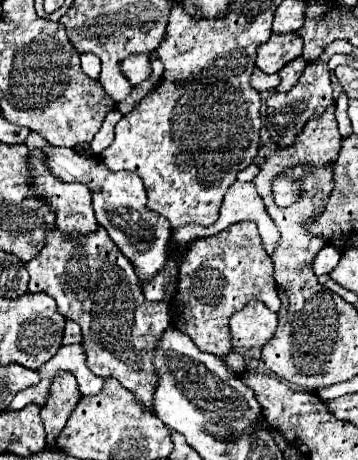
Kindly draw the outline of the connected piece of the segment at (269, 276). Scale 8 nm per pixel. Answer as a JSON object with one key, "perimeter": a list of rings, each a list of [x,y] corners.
{"perimeter":[[[253,222],[231,224],[231,228],[195,240],[179,264],[179,284],[171,306],[171,324],[191,336],[203,352],[223,356],[233,350],[229,336],[229,318],[251,300],[265,302],[273,312],[279,310],[273,262],[263,252],[259,230]]]}

